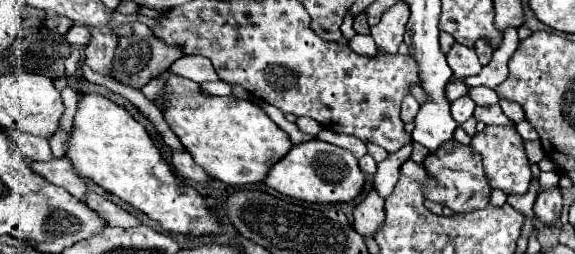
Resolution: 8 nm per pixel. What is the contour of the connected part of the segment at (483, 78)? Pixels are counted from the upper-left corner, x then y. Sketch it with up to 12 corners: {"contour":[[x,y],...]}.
{"contour":[[507,29],[493,59],[467,87],[495,89],[507,77],[507,61],[519,47],[517,29]]}

